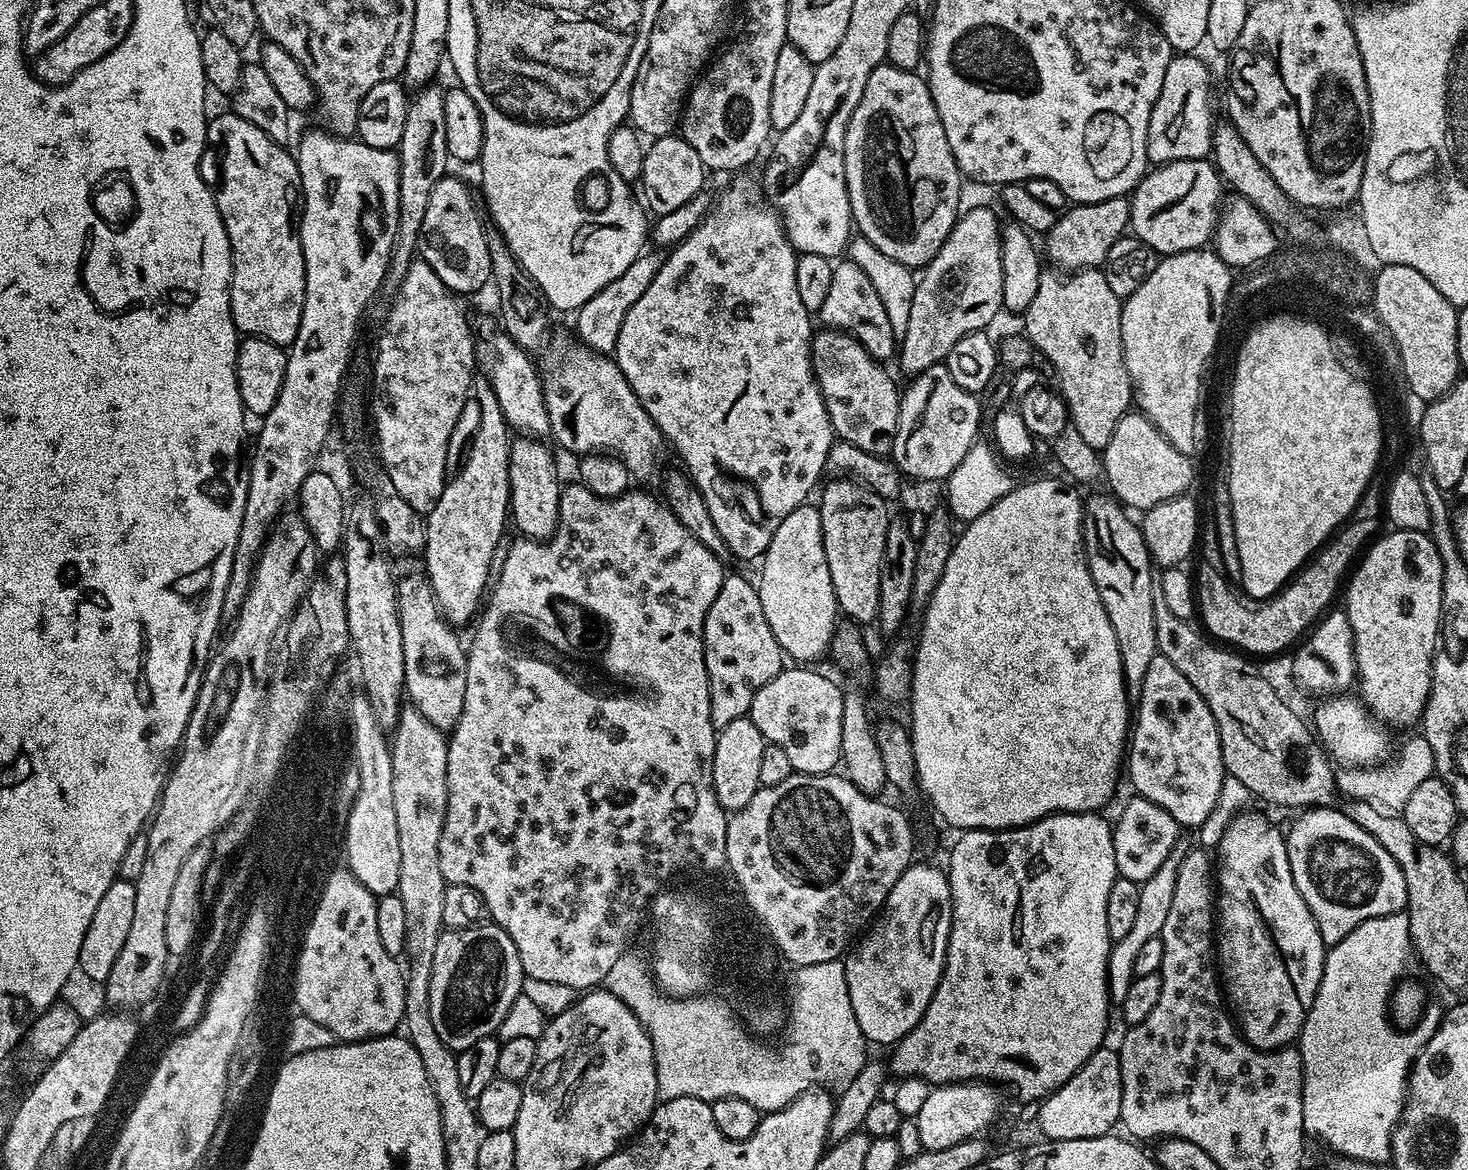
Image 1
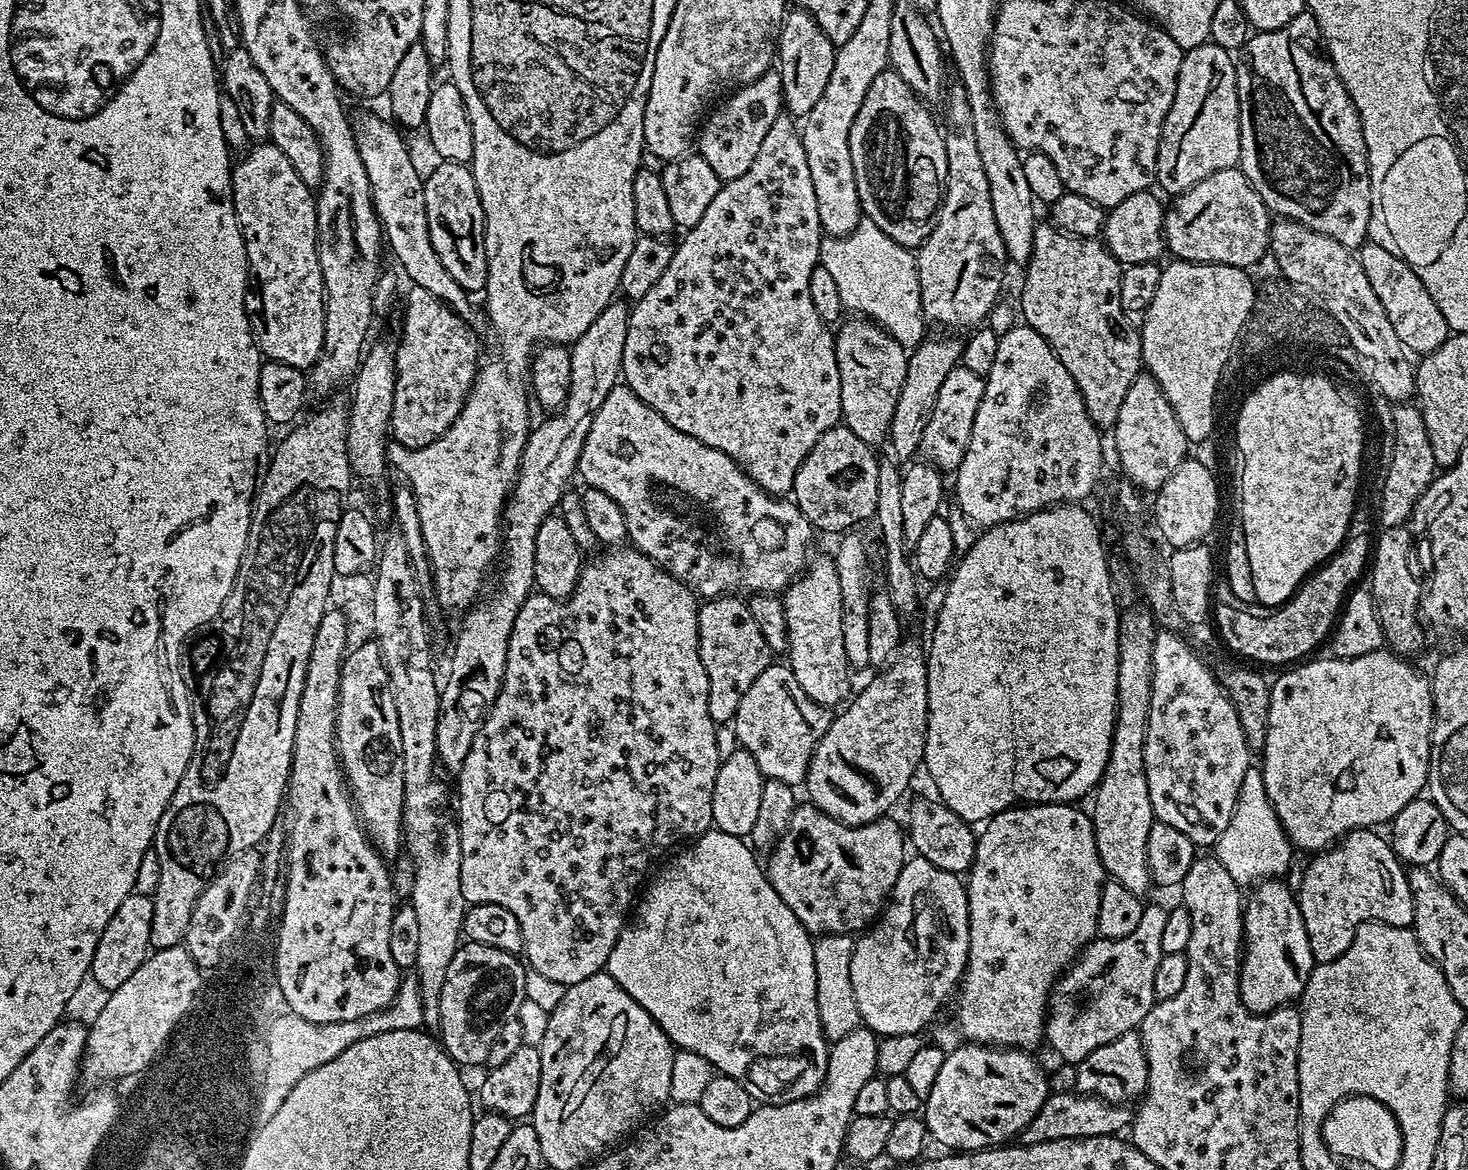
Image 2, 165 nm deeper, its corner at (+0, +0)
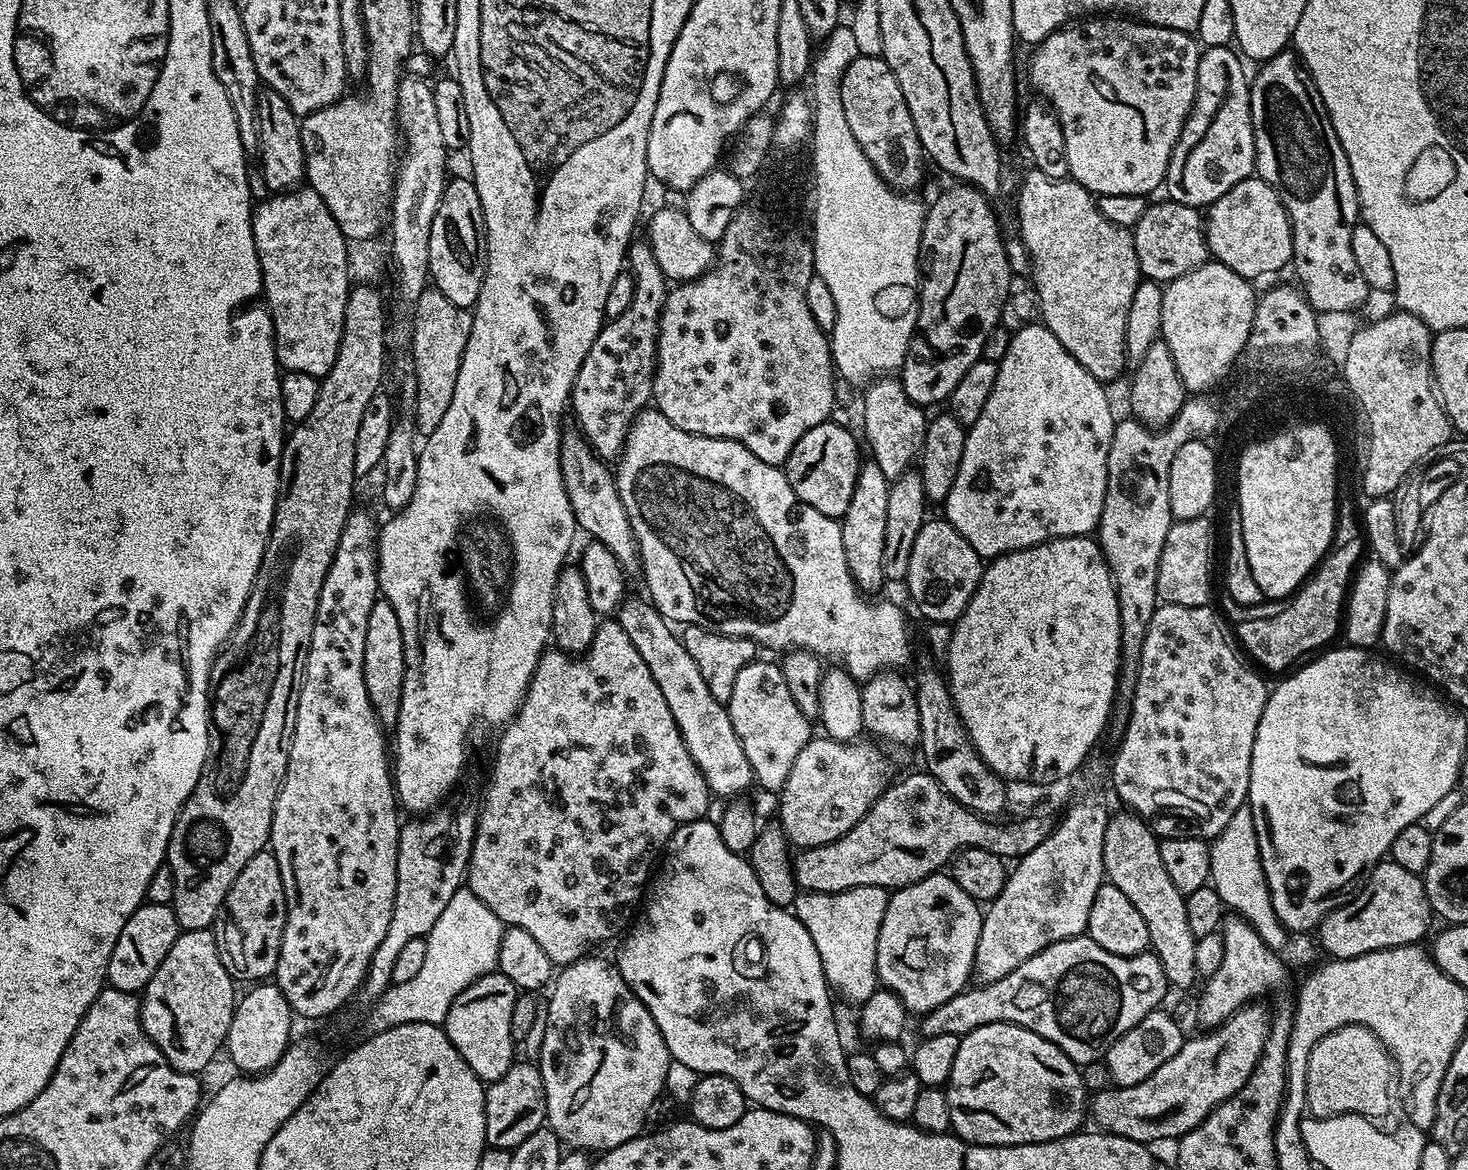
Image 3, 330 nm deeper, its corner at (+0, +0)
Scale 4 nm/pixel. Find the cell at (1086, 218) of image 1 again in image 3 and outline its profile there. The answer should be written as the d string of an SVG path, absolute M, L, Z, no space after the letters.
M1161 198L1157 204L1149 203L1146 214L1142 214L1135 228L1131 229L1141 277L1167 282L1209 263L1210 253L1204 237L1204 221L1205 217L1198 208L1167 198Z

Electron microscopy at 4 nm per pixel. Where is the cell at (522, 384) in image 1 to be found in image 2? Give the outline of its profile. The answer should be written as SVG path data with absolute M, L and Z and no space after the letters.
M364 112L352 120L352 133L358 146L358 154L362 158L362 166L372 184L372 206L380 218L387 251L388 248L392 251L393 258L408 275L407 283L434 294L434 298L453 308L459 316L471 317L469 293L462 286L458 286L458 282L454 282L446 266L442 266L442 258L438 258L434 242L430 242L424 176L416 169L416 164L400 137L401 131L391 119L383 120L372 112Z

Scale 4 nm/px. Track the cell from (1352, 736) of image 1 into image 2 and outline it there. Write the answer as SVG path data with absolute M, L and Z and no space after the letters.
M1381 650L1362 654L1358 658L1338 660L1312 660L1297 663L1289 667L1275 681L1271 681L1270 710L1268 711L1268 729L1264 735L1264 764L1262 771L1266 782L1266 794L1282 822L1284 832L1297 849L1305 848L1308 854L1323 852L1333 844L1344 839L1355 828L1375 829L1376 824L1387 825L1406 806L1406 802L1417 799L1425 791L1428 783L1428 763L1430 762L1430 746L1432 745L1432 726L1434 713L1432 710L1432 681L1416 668L1408 665L1405 657L1391 651Z

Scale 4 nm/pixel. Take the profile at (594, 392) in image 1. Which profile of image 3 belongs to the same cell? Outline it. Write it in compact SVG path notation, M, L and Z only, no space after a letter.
M649 406L636 416L636 421L628 428L628 436L624 440L624 451L618 457L618 463L614 468L616 477L616 489L622 498L622 506L626 506L626 518L630 518L630 526L634 530L634 538L636 545L640 551L640 567L642 569L642 581L648 587L646 592L647 599L651 601L653 607L657 609L665 617L665 619L676 626L702 626L711 632L718 634L726 634L727 636L737 636L738 638L746 638L752 640L757 646L764 644L768 648L780 648L779 650L791 650L793 648L804 648L807 652L813 652L815 656L823 658L825 661L830 661L833 665L842 666L842 668L853 677L857 682L867 682L871 676L879 676L885 670L900 670L903 669L903 664L912 656L912 636L908 633L908 620L904 617L904 612L896 604L891 604L888 600L880 600L875 604L875 599L869 598L861 593L859 586L854 582L854 578L850 574L850 566L846 566L846 550L842 546L842 530L840 529L840 520L834 516L826 514L818 514L818 510L814 510L814 506L806 506L794 494L794 490L790 486L788 477L784 475L783 467L775 464L767 464L762 462L762 458L758 458L746 446L742 446L737 440L723 440L723 438L714 438L713 436L699 436L693 432L682 430L678 426L674 426L674 422L670 422L670 418L666 418L666 414L662 414L655 406Z

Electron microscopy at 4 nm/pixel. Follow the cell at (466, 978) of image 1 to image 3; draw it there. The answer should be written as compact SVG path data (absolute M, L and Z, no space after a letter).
M499 972L486 973L481 980L475 980L450 1006L442 1025L444 1032L450 1038L454 1050L462 1054L466 1066L474 1070L479 1080L491 1082L502 1078L506 1070L517 1059L517 1041L512 1038L510 1030L510 1014L514 1014L514 1002L518 990L510 978Z

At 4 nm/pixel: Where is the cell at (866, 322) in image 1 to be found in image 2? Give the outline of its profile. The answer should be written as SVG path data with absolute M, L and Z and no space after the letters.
M848 319L834 332L840 379L840 415L843 424L854 430L862 442L883 445L894 418L894 406L898 406L898 394L902 394L902 382L906 382L909 353L885 328L872 320Z

